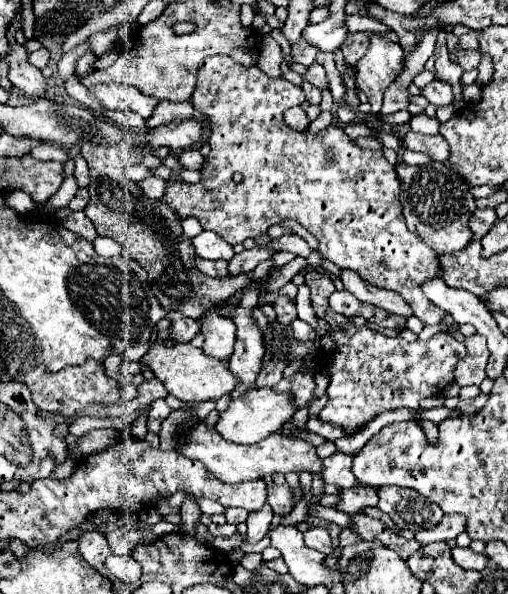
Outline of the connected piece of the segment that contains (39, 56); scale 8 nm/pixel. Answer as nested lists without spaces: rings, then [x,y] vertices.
[[[45,48],[32,52],[28,55],[29,63],[40,70],[44,69],[47,66],[49,58],[49,51],[47,51]]]

